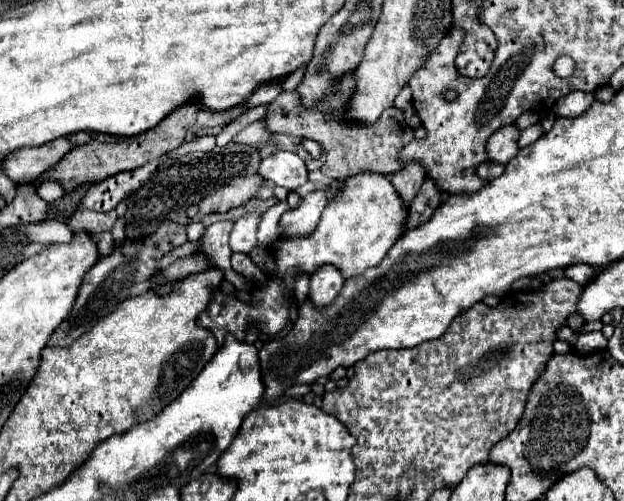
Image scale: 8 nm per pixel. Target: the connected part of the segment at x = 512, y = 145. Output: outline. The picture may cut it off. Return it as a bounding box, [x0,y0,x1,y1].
[488,123,520,163]

